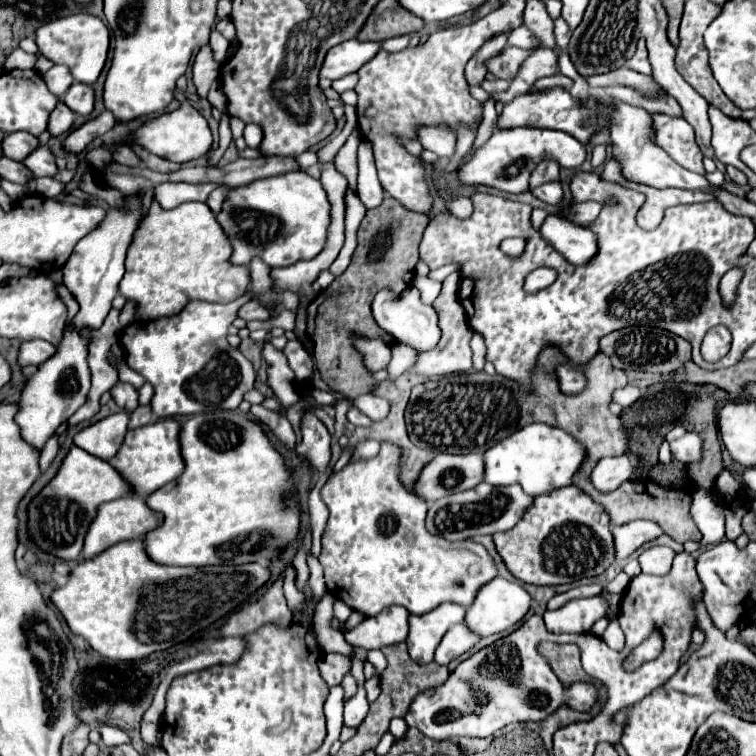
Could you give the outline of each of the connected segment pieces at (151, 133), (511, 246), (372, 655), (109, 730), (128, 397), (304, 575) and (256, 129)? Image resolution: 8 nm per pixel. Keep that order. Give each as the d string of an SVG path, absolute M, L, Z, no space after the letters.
M183 102L177 110L167 112L159 118L149 120L147 124L143 124L135 136L133 136L139 144L143 144L149 152L159 154L161 158L167 158L171 162L189 162L189 160L197 160L201 156L205 156L211 146L213 146L213 136L209 130L207 120L203 118L203 114L199 110L195 110L191 104Z
M508 238L501 242L500 249L508 256L517 257L523 253L525 245L526 241L522 238Z
M381 650L368 651L367 660L374 666L376 675L380 677L387 666L387 660Z
M101 726L101 736L103 736L103 742L107 746L117 746L117 744L131 744L131 738L119 730L119 728L113 728L113 726Z
M117 382L109 392L111 392L111 398L115 400L115 404L119 408L123 408L125 412L131 412L137 408L137 390L131 384Z
M301 548L295 550L293 566L297 570L297 588L301 588L303 584L307 584L307 578L309 578L309 568L307 568L307 562L305 562L305 552Z
M247 124L245 126L245 134L243 134L245 142L249 148L259 148L261 140L263 140L263 130L259 124Z

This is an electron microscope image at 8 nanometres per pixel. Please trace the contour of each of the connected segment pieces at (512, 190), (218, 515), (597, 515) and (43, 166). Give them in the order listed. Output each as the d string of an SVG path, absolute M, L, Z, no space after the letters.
M511 128L495 130L493 136L473 152L473 156L455 172L457 182L463 186L491 186L509 194L525 194L529 188L529 174L543 156L555 158L565 168L577 168L585 160L585 146L571 134L559 130L539 128Z
M215 410L215 412L209 412L209 414L197 414L197 416L191 416L187 422L181 424L181 430L179 430L179 446L181 446L181 458L185 462L183 474L177 480L169 482L167 486L159 488L157 492L149 494L147 500L145 500L151 510L157 510L157 512L163 514L163 524L143 536L143 544L145 544L147 556L155 564L161 564L161 566L209 566L209 564L221 564L225 560L225 556L227 556L227 564L247 564L247 562L269 564L269 560L277 552L277 548L289 544L297 536L299 512L297 512L297 506L295 504L287 506L283 502L283 494L285 492L291 492L293 484L289 480L289 472L285 468L283 456L275 448L271 448L271 444L269 444L265 432L261 430L261 426L249 414L243 414L243 412L237 412L237 410L235 412Z
M565 486L551 490L547 494L535 496L533 504L525 510L523 518L507 532L493 534L495 550L503 558L507 570L521 582L535 586L555 586L581 580L585 576L599 576L615 556L613 536L609 526L609 516L603 512L603 506L595 504L587 494L575 486Z
M37 146L25 160L23 160L25 168L33 174L33 176L55 176L57 174L57 166L53 160L53 154L47 146Z

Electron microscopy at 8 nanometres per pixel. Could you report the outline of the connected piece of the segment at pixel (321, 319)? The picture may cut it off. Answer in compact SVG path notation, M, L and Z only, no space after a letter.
M387 196L381 206L367 210L357 232L359 244L349 268L307 306L307 334L315 342L315 366L331 390L341 392L347 398L357 398L377 384L363 368L361 356L351 344L351 332L369 338L377 338L381 334L381 328L371 316L371 300L383 286L401 292L411 284L415 264L419 260L417 248L427 224L429 218L425 214L411 212L395 198Z

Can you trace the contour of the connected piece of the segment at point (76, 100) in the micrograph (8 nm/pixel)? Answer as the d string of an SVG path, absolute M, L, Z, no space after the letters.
M73 82L67 90L67 94L63 96L63 102L75 112L75 114L81 114L81 116L87 116L91 114L93 110L93 88L87 86L87 84L79 84L79 82Z

